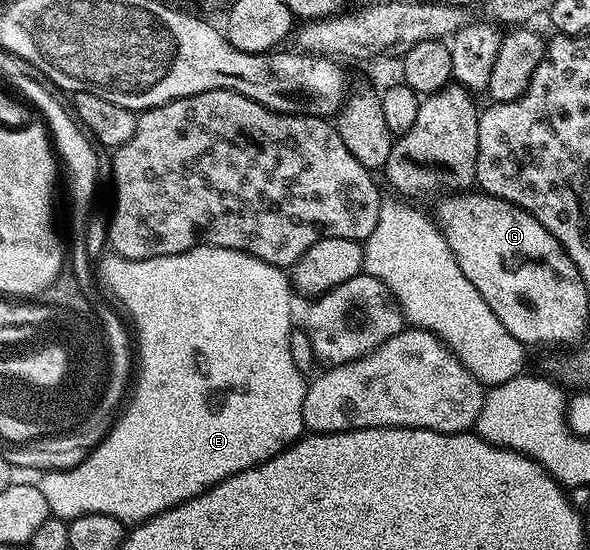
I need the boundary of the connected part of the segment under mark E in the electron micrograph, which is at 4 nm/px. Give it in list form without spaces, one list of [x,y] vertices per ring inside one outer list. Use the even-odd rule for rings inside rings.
[[[195,246],[184,254],[145,260],[129,260],[111,252],[98,263],[97,270],[98,273],[99,270],[103,273],[104,284],[119,297],[120,304],[131,313],[131,318],[135,321],[135,330],[139,333],[139,352],[137,348],[139,383],[135,386],[135,395],[132,396],[131,403],[126,403],[110,433],[88,453],[84,462],[77,464],[77,468],[72,470],[53,470],[44,473],[40,477],[43,479],[38,479],[37,485],[41,496],[45,496],[48,511],[54,517],[70,520],[86,514],[104,514],[113,516],[124,524],[148,522],[161,512],[193,500],[198,494],[204,494],[210,486],[216,486],[221,480],[269,461],[304,437],[303,405],[308,383],[304,374],[297,368],[297,364],[293,364],[293,356],[289,353],[289,336],[293,329],[291,323],[293,287],[288,275],[280,267],[271,266],[268,262],[262,262],[260,258],[240,250],[230,250],[220,246]]]

